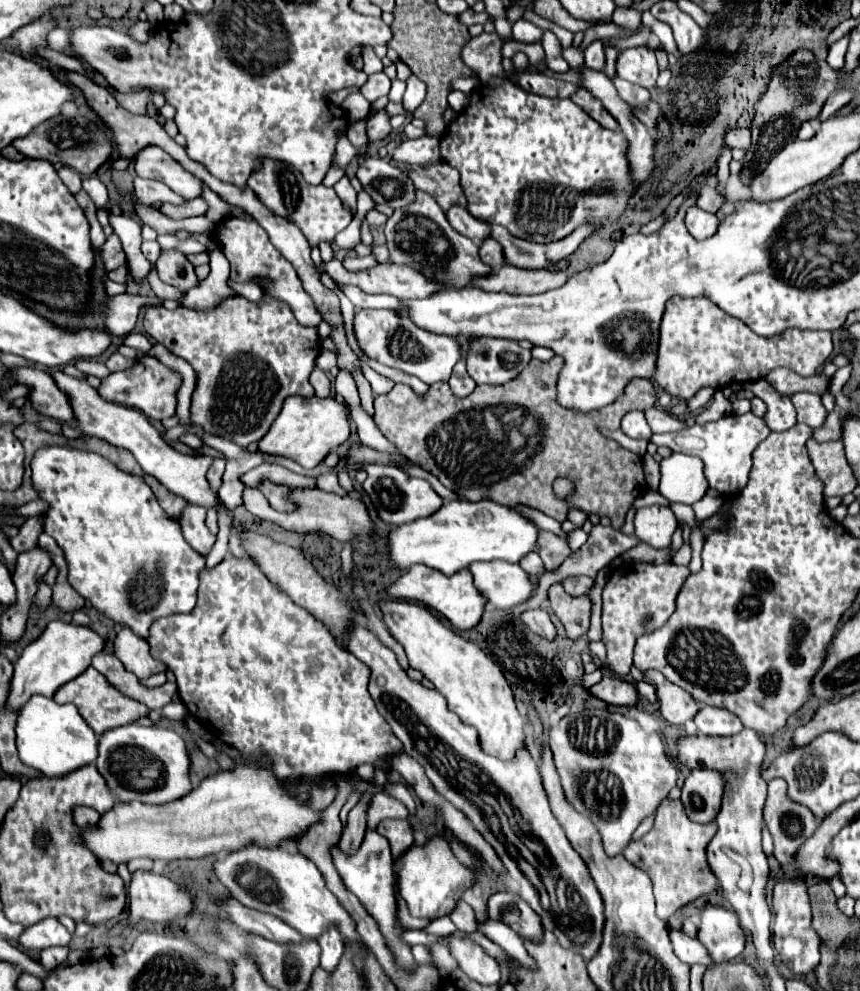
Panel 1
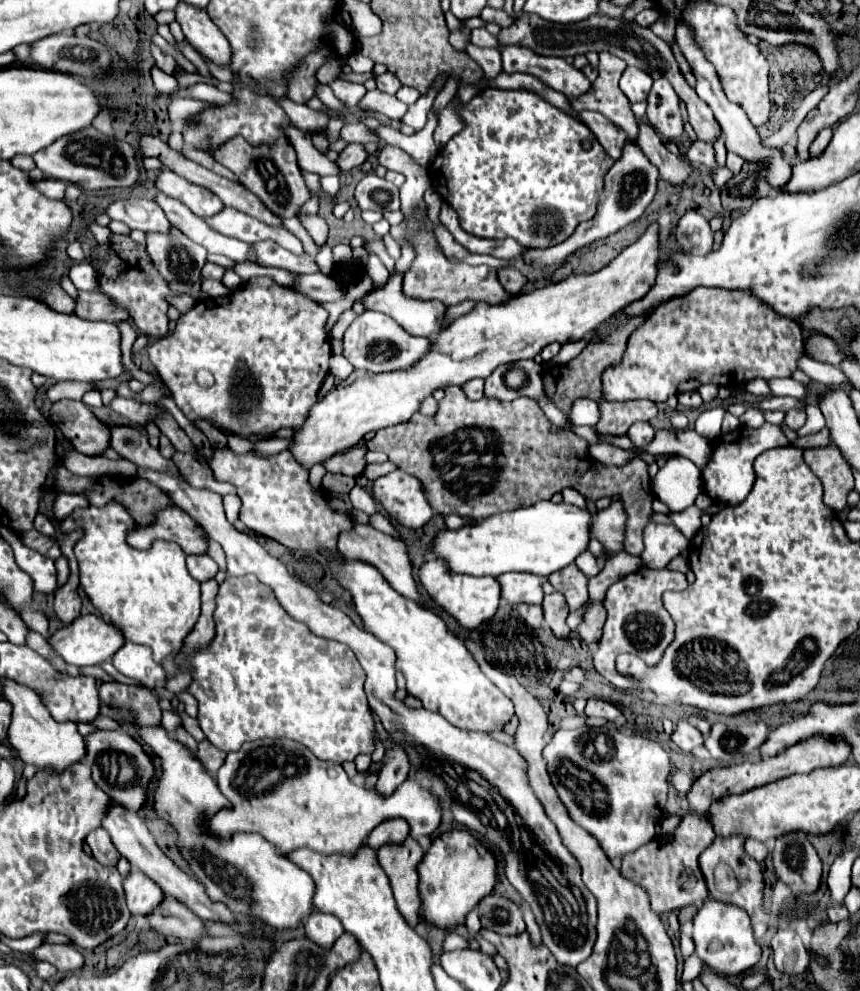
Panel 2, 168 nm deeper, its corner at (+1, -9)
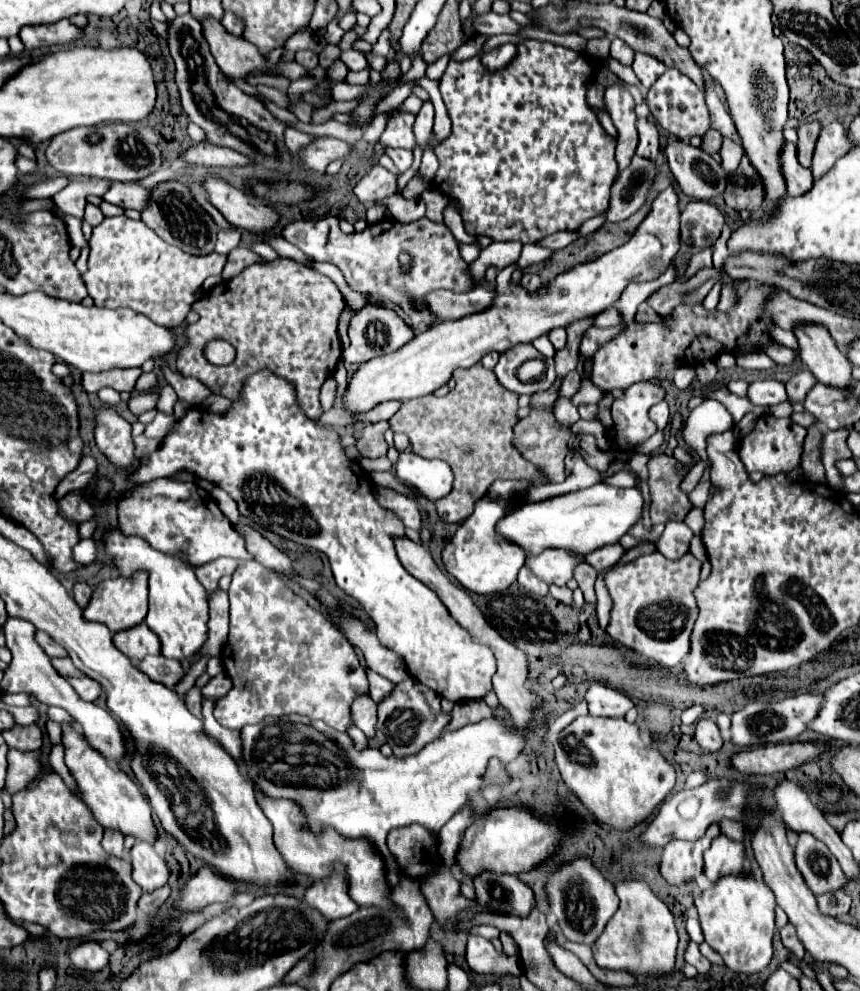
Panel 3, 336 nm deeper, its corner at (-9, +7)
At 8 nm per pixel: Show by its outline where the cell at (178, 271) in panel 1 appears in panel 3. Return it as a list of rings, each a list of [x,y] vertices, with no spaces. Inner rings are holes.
[[[161,182],[151,190],[151,198],[141,212],[141,220],[153,228],[167,244],[181,248],[183,252],[205,256],[207,252],[215,250],[219,226],[213,218],[201,208],[201,204],[193,198],[191,190],[179,182]]]

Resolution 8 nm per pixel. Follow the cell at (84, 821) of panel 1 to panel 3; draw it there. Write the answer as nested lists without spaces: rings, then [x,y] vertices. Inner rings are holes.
[[[107,828],[101,846],[105,848],[107,854],[117,856],[117,858],[123,858],[123,834],[119,830],[109,830]]]

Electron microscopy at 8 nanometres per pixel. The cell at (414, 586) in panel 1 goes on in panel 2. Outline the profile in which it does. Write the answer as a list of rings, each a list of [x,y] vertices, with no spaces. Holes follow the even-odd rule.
[[[427,560],[419,568],[419,582],[433,598],[433,602],[443,608],[449,616],[453,616],[461,628],[475,630],[485,620],[493,618],[497,604],[499,604],[499,584],[493,576],[487,578],[473,578],[467,574],[453,574],[441,560]]]

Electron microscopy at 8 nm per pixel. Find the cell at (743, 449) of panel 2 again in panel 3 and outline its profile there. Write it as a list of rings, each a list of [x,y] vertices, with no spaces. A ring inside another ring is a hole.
[[[767,414],[757,420],[755,430],[741,442],[739,456],[747,472],[763,472],[767,476],[775,476],[779,472],[789,472],[801,466],[803,438],[805,438],[803,426],[791,422],[789,418],[775,418],[773,414]]]

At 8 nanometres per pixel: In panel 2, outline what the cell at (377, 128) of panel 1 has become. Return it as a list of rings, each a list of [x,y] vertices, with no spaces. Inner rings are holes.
[[[349,144],[349,146],[341,152],[337,164],[341,166],[343,172],[349,172],[351,168],[361,166],[361,164],[367,160],[367,156],[369,156],[369,154],[367,154],[367,150],[365,150],[363,144]]]

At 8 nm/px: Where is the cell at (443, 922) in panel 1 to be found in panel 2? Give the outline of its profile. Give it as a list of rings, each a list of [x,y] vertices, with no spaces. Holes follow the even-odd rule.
[[[445,934],[445,940],[443,940],[443,948],[445,950],[457,950],[457,948],[467,948],[467,942],[459,936],[459,934]]]

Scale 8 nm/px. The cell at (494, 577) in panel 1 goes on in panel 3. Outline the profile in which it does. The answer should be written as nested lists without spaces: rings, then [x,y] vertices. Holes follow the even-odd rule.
[[[549,548],[539,556],[527,556],[527,566],[533,568],[533,574],[541,576],[547,584],[565,586],[573,578],[573,570],[577,564],[585,562],[583,556],[561,548]]]

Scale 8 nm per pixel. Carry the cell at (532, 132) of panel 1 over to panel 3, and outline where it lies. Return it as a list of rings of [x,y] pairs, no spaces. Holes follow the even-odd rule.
[[[523,40],[517,46],[517,54],[515,58],[497,72],[489,72],[479,56],[473,56],[469,60],[451,60],[443,78],[441,78],[441,94],[445,100],[445,106],[449,110],[451,122],[453,122],[453,132],[451,136],[435,146],[435,154],[439,158],[439,170],[435,172],[433,178],[433,188],[439,190],[441,194],[449,196],[451,200],[455,200],[459,204],[459,214],[463,218],[465,230],[471,236],[489,236],[491,240],[519,240],[521,244],[537,244],[539,240],[543,240],[549,234],[561,232],[561,230],[577,230],[585,220],[597,216],[599,212],[603,212],[609,206],[609,190],[611,184],[617,178],[617,162],[615,162],[615,140],[609,138],[609,134],[603,130],[603,126],[599,124],[595,112],[589,108],[587,100],[585,100],[585,92],[589,82],[593,80],[595,72],[601,68],[601,62],[581,52],[563,48],[563,46],[555,46],[551,42],[539,42],[539,40]],[[533,180],[533,182],[527,182]],[[565,184],[565,190],[561,190],[559,186]],[[569,186],[569,188],[567,188]]]

